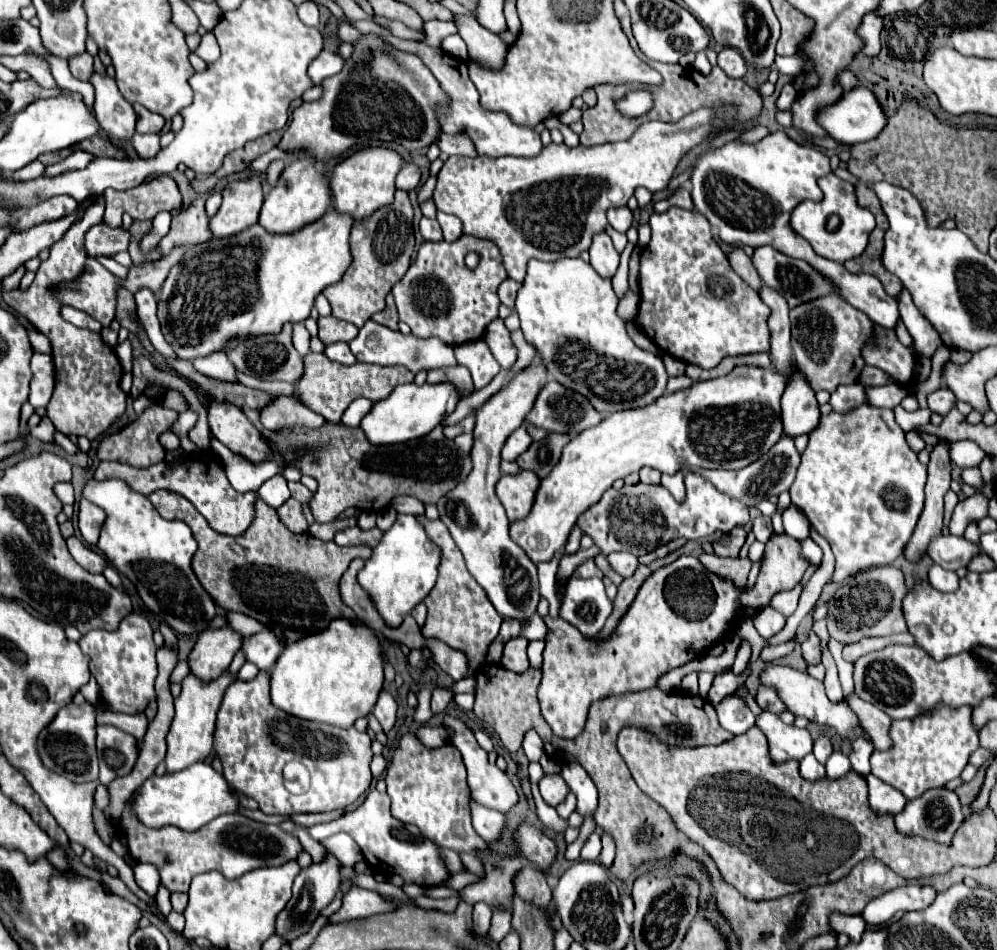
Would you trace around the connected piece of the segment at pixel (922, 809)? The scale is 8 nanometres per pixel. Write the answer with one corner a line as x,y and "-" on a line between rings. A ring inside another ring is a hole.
940,787
940,789
930,789
922,797
908,801
906,807
894,819
896,819
898,831
904,835
920,835
924,839
948,845
952,841
952,835
960,827
964,813
962,813
962,805
960,805
956,791

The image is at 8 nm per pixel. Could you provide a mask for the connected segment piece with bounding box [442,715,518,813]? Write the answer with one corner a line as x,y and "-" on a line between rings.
444,715
442,725
448,727
448,729
452,729
450,743
462,753
462,761
464,761
466,771
468,771
468,787
470,787
472,799
478,801
484,807
496,809
500,813
508,813
516,805
516,801
518,801
518,795
516,795
516,789
514,789
512,781
506,777
506,773
502,773
494,763
488,761
488,753
476,743
474,733
466,727
464,721
460,721
458,717
452,717
452,715

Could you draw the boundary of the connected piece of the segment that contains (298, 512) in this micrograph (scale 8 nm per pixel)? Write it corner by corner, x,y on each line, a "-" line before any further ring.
288,499
282,507
276,509
280,521
292,531
292,533
306,533
308,531
308,523
302,515
302,507
296,499

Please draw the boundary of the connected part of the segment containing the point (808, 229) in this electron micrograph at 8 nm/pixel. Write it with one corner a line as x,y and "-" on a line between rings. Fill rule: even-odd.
828,173
826,177
822,177
818,185
824,191
824,199
818,203
802,201
792,211
792,229
798,235
802,235
814,247
814,251
824,259
844,263
852,257
858,257
864,251
864,245
868,243
868,237
876,225
874,215
856,203
854,185
838,179
834,173

